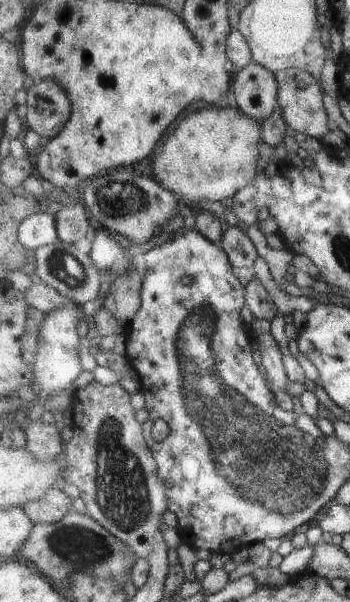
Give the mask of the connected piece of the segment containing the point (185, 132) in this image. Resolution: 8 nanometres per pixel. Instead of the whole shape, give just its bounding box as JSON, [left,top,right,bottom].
[154,105,268,208]

